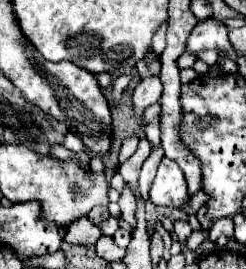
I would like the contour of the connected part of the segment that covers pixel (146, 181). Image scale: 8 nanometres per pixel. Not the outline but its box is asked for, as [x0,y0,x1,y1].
[139,148,163,200]

